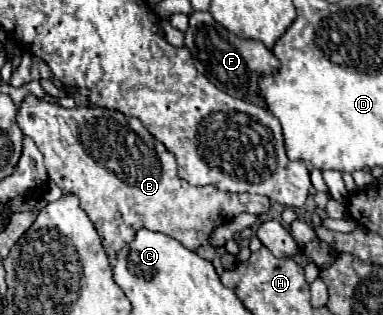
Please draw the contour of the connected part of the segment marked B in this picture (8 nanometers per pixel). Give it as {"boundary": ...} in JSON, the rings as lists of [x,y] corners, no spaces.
{"boundary":[[[28,94],[18,106],[16,122],[20,130],[26,136],[30,136],[42,152],[50,180],[56,182],[64,192],[70,192],[80,200],[80,208],[88,214],[110,258],[114,258],[140,228],[168,234],[176,238],[184,248],[196,250],[198,246],[208,242],[208,236],[214,228],[218,228],[224,222],[230,222],[238,214],[250,212],[262,216],[270,210],[270,200],[266,196],[230,194],[218,190],[216,186],[190,186],[188,182],[178,178],[174,156],[142,126],[138,118],[128,118],[122,112],[86,106],[76,106],[68,110],[60,104],[52,104],[36,98],[34,94]]]}

